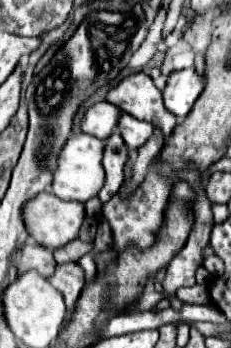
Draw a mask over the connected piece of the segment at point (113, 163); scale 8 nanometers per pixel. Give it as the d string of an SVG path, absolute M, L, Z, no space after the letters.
M113 131L105 139L105 151L103 151L103 169L105 169L105 183L99 191L99 199L107 201L111 199L119 187L123 185L123 165L127 161L127 147L119 135L119 131Z

